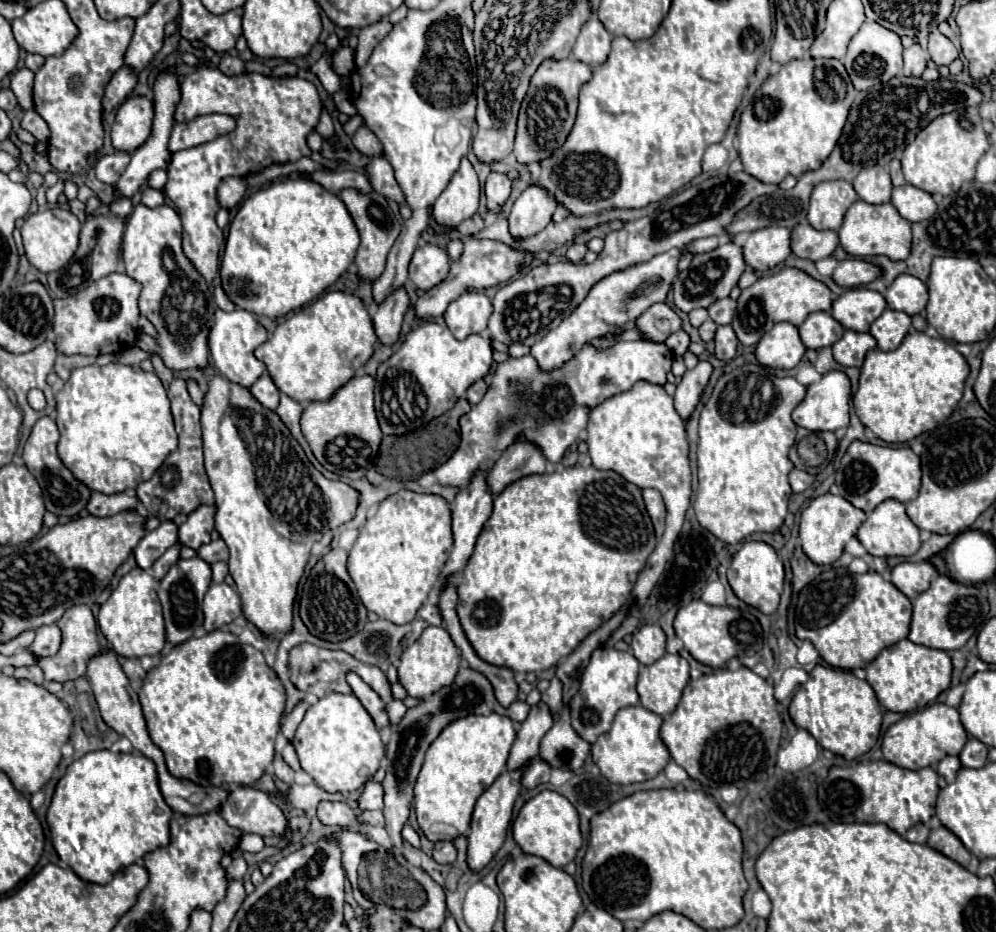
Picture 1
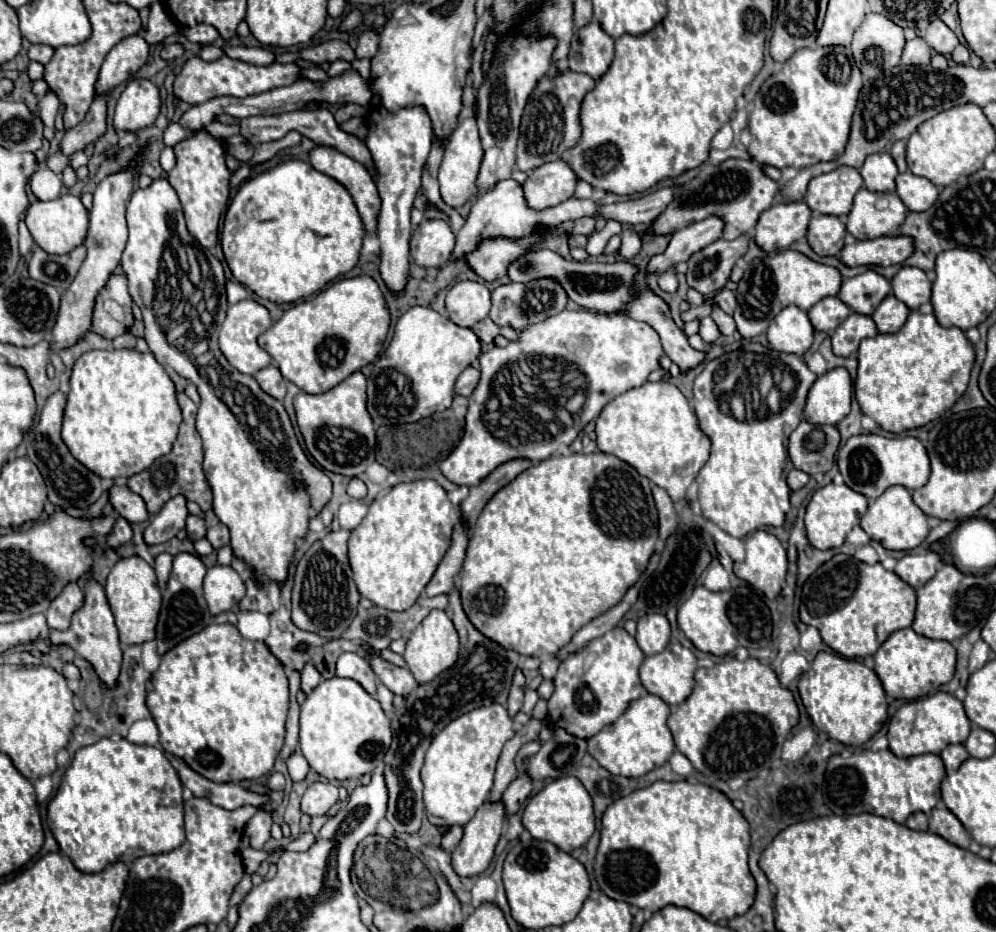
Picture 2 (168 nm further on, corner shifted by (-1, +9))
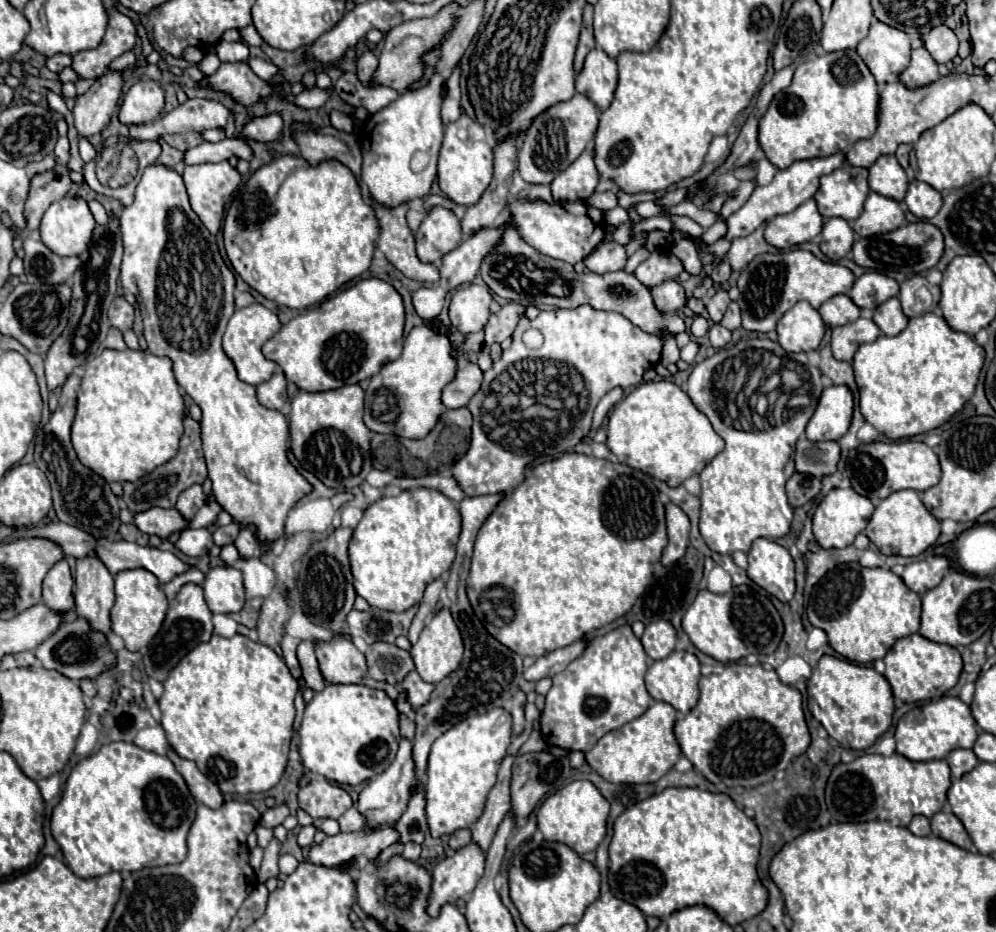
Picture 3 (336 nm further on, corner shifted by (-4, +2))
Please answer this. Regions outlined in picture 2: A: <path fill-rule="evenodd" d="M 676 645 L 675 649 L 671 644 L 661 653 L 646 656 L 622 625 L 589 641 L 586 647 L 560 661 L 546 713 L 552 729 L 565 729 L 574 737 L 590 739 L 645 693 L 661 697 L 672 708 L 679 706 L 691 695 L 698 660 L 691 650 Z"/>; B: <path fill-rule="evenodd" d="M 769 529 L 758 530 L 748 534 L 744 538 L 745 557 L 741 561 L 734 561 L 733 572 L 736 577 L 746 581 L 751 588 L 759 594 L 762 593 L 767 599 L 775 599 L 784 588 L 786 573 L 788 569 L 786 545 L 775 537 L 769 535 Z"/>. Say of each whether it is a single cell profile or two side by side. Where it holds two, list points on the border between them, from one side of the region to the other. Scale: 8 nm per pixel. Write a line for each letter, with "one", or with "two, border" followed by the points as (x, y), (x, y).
A: two, border (646, 656), (639, 666), (639, 680), (645, 692)
B: one

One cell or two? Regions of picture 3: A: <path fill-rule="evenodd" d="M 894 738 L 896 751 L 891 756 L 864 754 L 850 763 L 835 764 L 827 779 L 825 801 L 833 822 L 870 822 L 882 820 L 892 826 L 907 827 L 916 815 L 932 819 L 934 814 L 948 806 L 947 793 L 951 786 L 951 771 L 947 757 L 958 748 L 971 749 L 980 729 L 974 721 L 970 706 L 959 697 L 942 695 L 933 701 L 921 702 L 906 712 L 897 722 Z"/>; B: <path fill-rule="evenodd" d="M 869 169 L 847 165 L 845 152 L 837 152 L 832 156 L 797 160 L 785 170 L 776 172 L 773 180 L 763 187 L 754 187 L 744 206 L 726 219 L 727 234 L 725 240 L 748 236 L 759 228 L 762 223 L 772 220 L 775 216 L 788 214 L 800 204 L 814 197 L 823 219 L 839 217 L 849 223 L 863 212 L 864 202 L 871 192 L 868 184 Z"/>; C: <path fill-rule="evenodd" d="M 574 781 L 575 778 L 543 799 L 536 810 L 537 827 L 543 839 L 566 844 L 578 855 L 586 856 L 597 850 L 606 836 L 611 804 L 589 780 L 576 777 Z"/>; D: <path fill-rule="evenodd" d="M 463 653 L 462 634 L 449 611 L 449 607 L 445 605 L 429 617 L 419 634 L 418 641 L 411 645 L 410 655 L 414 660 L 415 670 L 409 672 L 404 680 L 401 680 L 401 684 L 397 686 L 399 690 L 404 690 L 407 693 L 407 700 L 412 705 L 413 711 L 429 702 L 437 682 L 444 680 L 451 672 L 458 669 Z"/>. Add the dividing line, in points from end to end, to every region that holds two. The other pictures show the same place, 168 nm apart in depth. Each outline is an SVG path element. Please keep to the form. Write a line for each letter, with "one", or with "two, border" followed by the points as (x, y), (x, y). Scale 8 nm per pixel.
A: two, border (895, 752), (897, 751), (914, 761), (946, 759)
B: two, border (846, 165), (842, 165), (822, 175), (819, 178), (814, 196)
C: one
D: two, border (415, 668), (424, 680), (430, 681), (434, 685)

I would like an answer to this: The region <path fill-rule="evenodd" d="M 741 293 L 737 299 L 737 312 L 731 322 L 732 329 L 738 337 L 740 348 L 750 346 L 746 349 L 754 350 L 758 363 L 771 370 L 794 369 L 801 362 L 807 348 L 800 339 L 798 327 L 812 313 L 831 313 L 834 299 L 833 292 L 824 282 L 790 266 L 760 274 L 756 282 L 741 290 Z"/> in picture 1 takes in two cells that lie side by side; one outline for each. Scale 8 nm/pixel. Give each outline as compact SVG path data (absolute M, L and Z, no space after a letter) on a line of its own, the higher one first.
M790 266L776 269L769 274L760 274L756 282L749 288L741 290L741 293L737 299L737 312L731 325L742 349L743 346L750 346L746 349L755 348L764 334L778 322L790 322L800 327L812 313L819 311L831 313L834 299L833 292L824 282L815 280L799 268Z
M778 322L753 348L759 364L771 370L794 369L807 351L800 339L798 327L790 322Z

